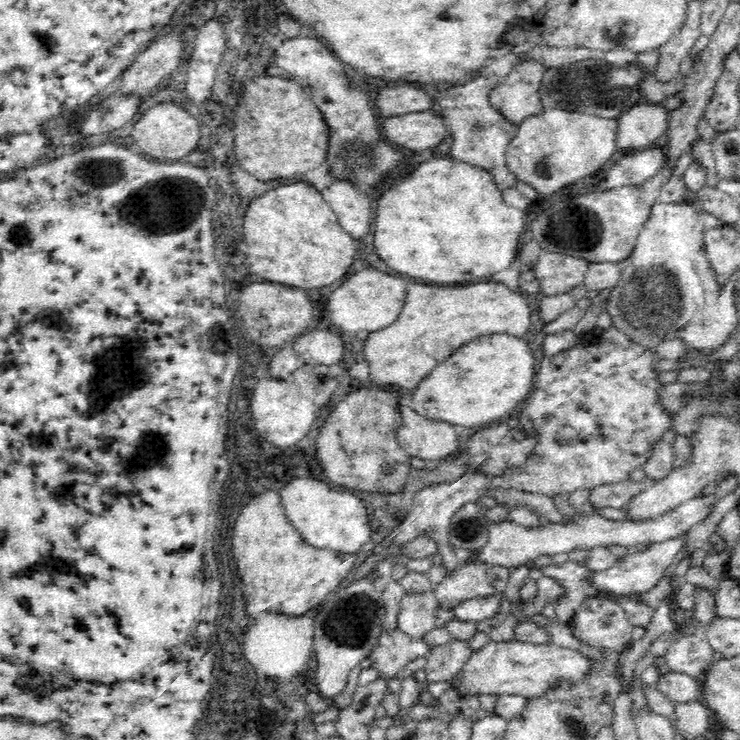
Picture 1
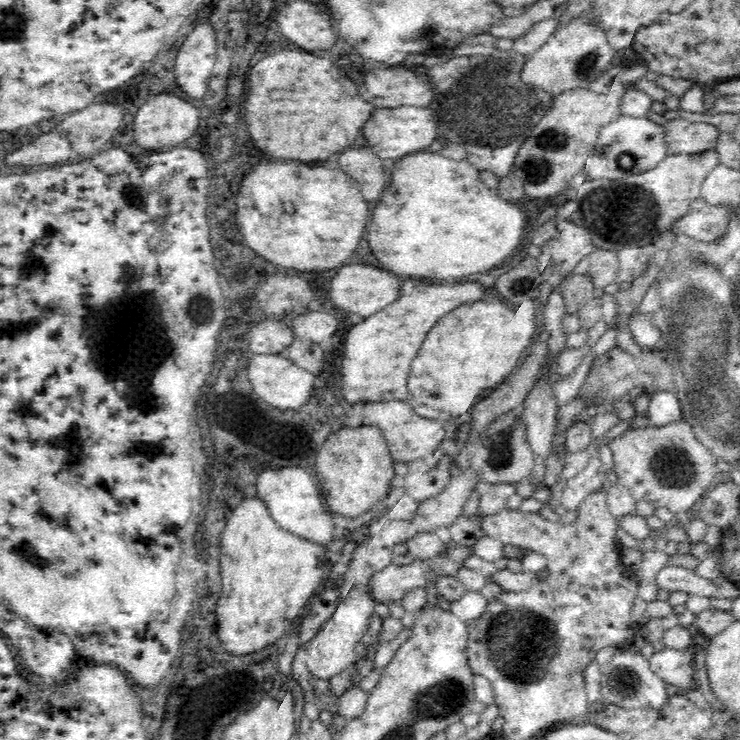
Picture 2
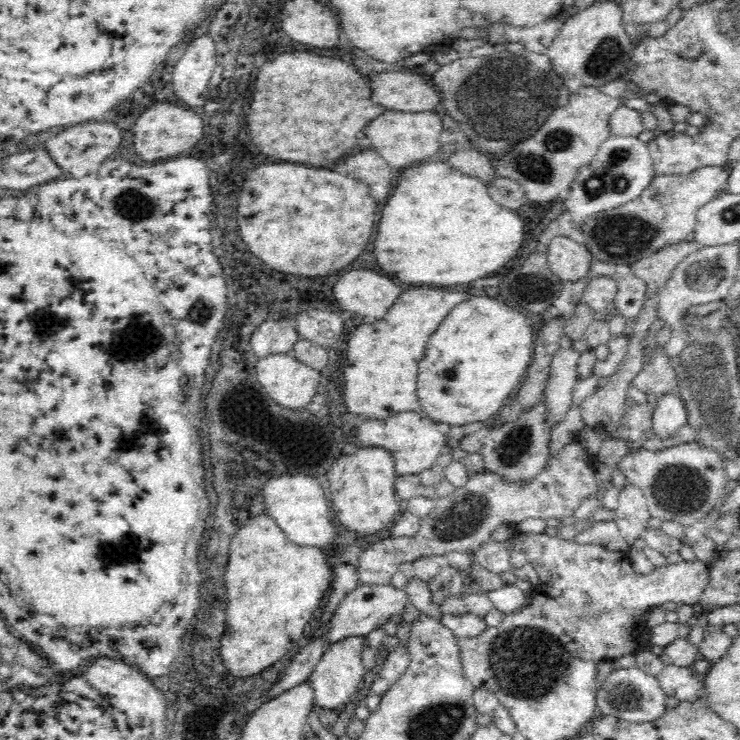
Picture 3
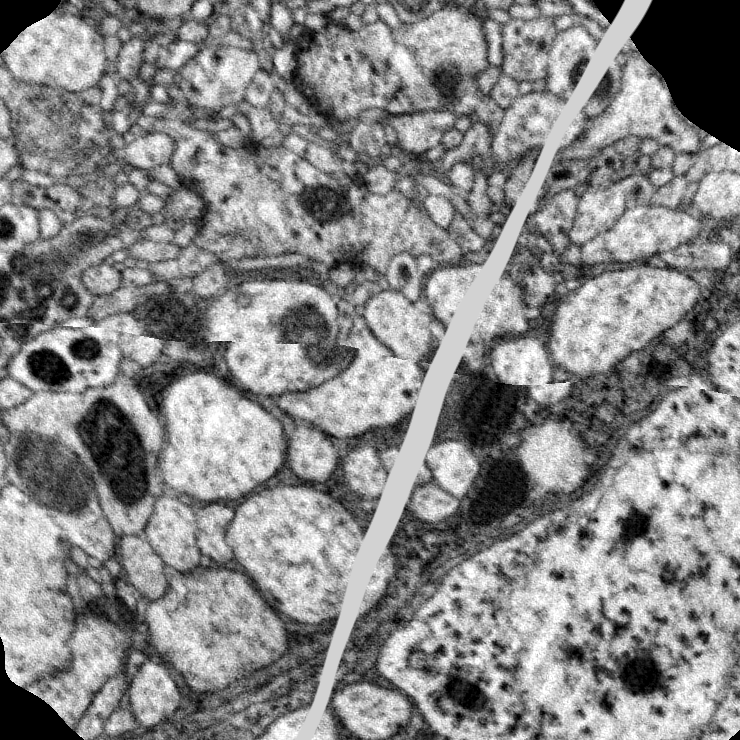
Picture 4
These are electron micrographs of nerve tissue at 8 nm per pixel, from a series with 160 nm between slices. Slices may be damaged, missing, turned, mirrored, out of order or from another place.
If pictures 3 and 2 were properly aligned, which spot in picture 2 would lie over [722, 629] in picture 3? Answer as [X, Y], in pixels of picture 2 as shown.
[714, 607]

